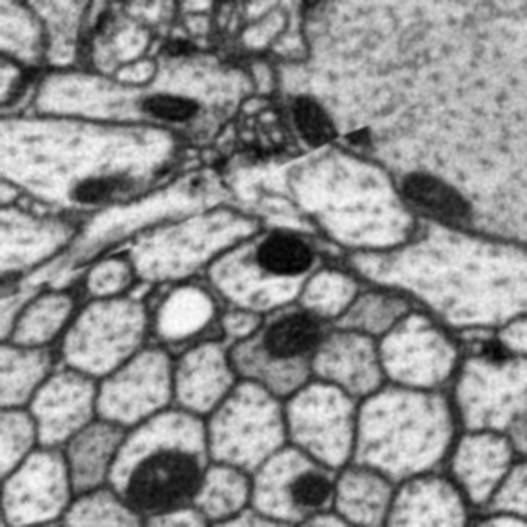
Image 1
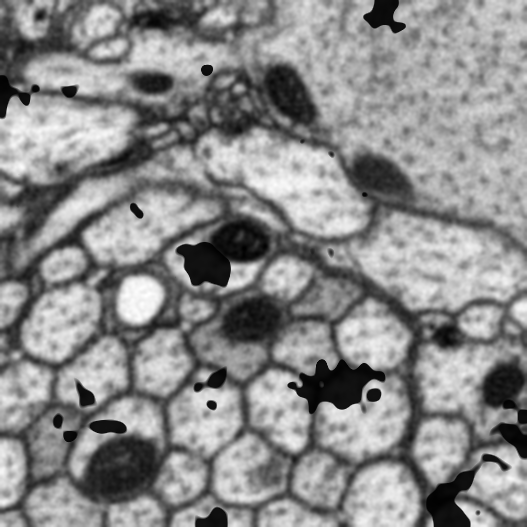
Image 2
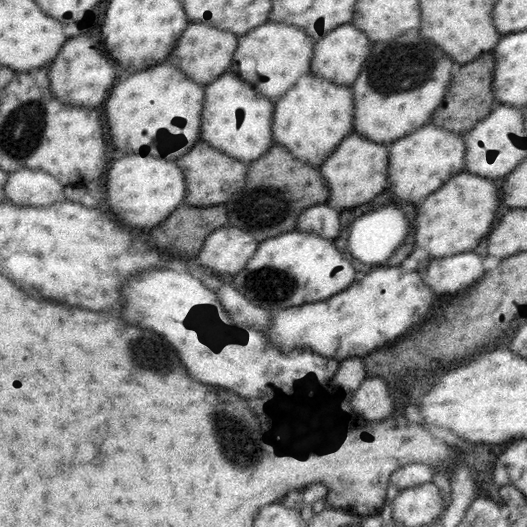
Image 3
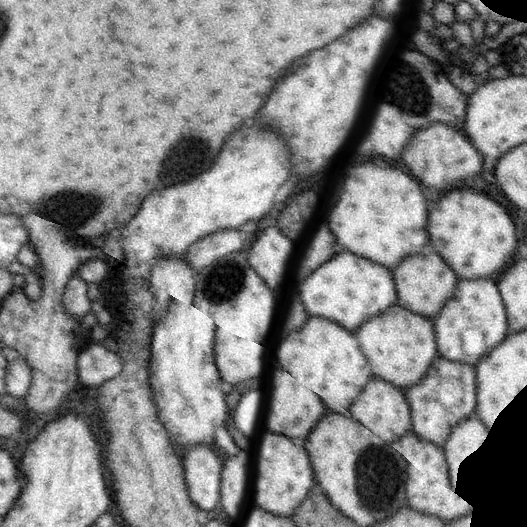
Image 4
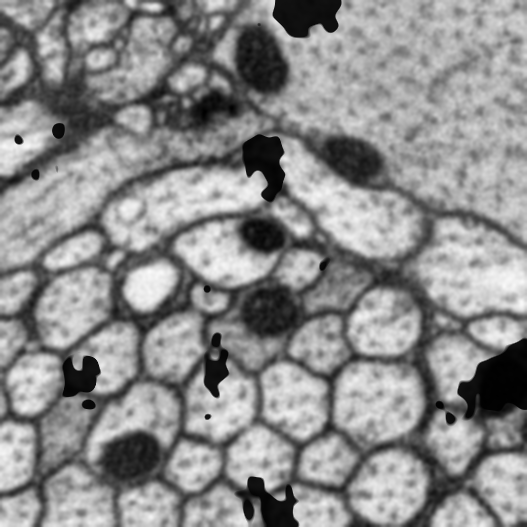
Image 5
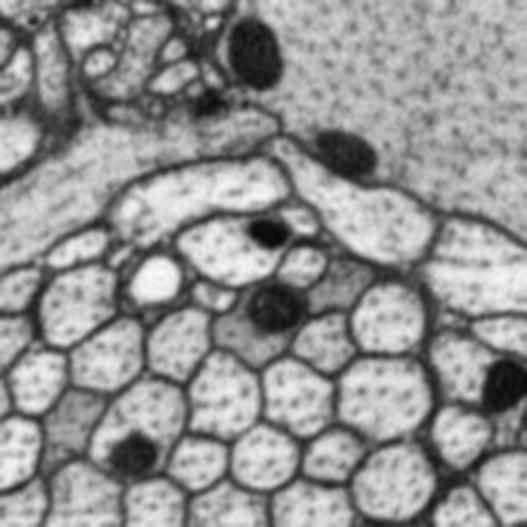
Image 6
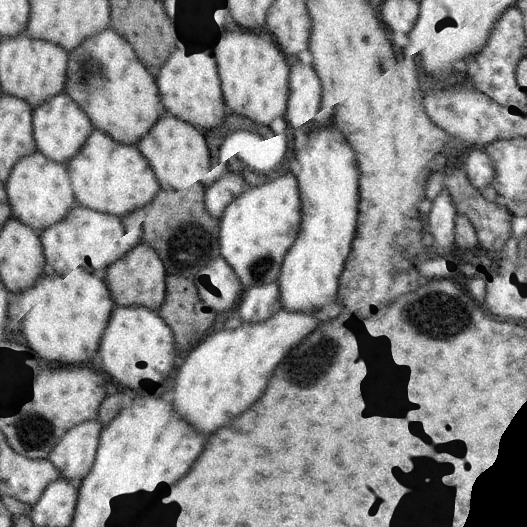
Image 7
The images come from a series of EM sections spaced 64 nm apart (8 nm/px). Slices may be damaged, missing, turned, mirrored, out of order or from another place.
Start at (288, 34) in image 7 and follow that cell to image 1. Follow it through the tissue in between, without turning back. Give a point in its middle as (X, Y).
(42, 323)

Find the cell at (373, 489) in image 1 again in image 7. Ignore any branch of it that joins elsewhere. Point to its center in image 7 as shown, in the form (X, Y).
(15, 251)

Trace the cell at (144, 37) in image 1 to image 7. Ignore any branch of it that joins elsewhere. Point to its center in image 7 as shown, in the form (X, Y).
(520, 175)

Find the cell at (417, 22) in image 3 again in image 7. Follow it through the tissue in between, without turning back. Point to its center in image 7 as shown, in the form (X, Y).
(29, 69)

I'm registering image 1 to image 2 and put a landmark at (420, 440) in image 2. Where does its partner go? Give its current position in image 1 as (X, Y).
(465, 454)

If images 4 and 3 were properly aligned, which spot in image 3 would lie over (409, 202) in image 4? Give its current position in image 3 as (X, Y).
(129, 93)

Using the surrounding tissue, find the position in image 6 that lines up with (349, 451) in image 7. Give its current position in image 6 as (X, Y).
(409, 80)

